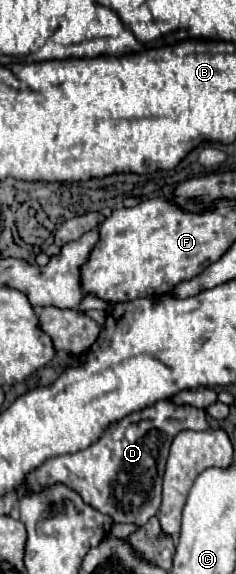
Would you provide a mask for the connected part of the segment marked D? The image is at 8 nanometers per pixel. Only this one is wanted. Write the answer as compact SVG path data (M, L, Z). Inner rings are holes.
M167 399L157 401L155 405L135 411L109 425L99 441L87 449L77 451L75 455L59 455L45 461L25 477L25 489L27 493L37 493L37 489L45 489L45 485L63 483L77 491L87 505L109 515L115 523L133 523L141 527L159 511L161 481L173 437L185 429L207 431L209 423L205 415L205 409L189 405L179 407Z

